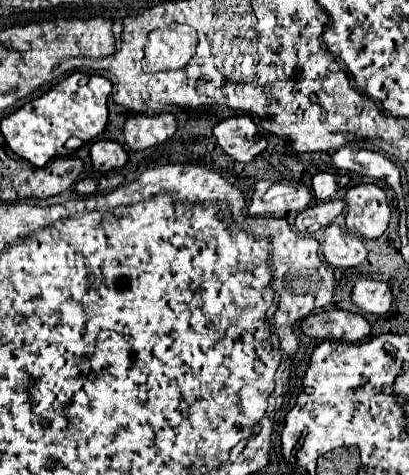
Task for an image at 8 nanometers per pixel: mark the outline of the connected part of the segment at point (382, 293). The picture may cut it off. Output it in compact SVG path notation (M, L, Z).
M360 280L352 288L352 304L364 314L386 314L392 304L392 294L386 282Z

